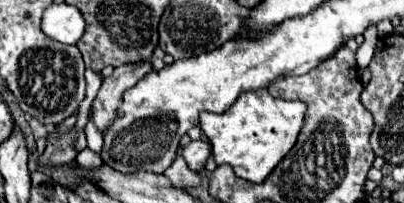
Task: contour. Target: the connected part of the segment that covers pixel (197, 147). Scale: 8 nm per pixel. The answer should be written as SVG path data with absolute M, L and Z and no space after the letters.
M191 141L181 155L193 171L201 173L205 171L205 163L211 157L211 145L207 141Z

